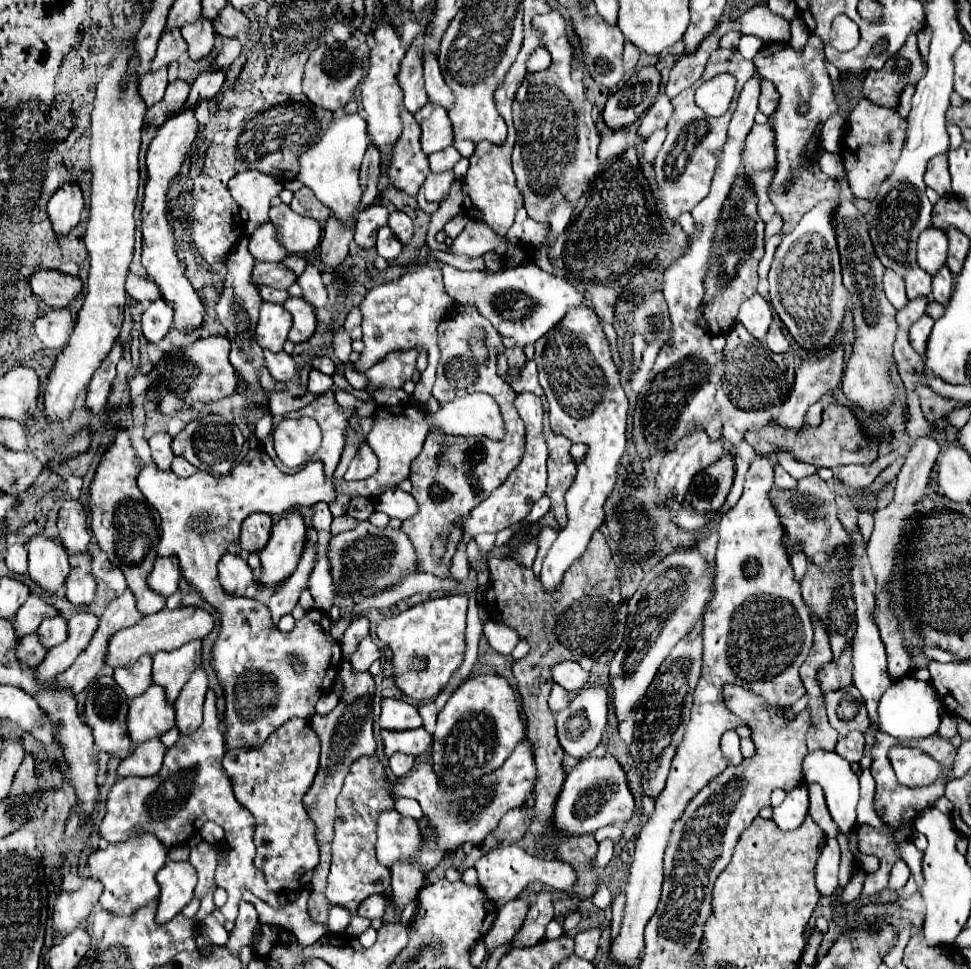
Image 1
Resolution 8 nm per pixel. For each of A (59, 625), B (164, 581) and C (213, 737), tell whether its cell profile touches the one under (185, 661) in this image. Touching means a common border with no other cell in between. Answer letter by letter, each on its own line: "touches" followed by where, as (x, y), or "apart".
A: apart
B: apart
C: apart

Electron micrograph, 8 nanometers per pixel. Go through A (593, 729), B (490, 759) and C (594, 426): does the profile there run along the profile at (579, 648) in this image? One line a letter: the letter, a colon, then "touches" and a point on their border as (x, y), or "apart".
A: touches (556, 734)
B: touches (525, 724)
C: touches (567, 569)

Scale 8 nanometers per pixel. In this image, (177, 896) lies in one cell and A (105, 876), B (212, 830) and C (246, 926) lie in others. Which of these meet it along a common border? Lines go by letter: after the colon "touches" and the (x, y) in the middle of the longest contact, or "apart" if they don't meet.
A: touches (156, 878)
B: apart
C: apart

